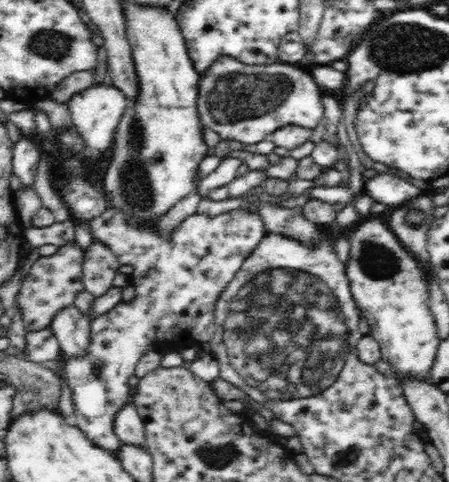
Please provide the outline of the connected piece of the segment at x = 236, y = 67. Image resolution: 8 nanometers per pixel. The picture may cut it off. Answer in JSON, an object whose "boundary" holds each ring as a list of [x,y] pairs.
{"boundary":[[[223,57],[206,70],[199,80],[197,110],[199,121],[203,126],[216,132],[224,140],[240,141],[248,145],[260,143],[272,133],[288,125],[296,125],[314,130],[324,116],[322,97],[324,89],[317,84],[313,70],[294,67],[290,64],[274,63],[273,65],[245,65],[230,57]]]}

